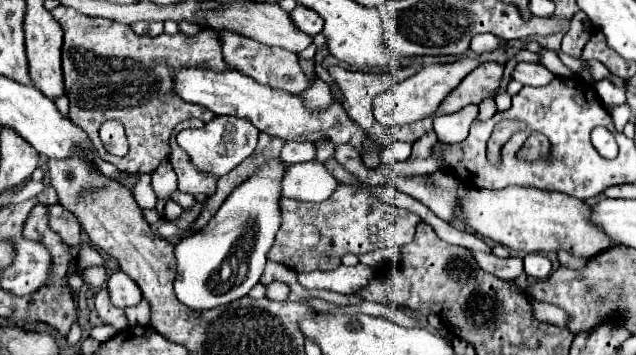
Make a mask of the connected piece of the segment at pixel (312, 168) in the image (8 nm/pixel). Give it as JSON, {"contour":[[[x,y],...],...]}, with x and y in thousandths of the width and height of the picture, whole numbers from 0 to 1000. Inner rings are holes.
{"contour":[[[503,451],[459,462],[450,473],[440,518],[440,546],[447,558],[462,558],[475,569],[506,569],[522,552],[531,507],[513,485]]]}

